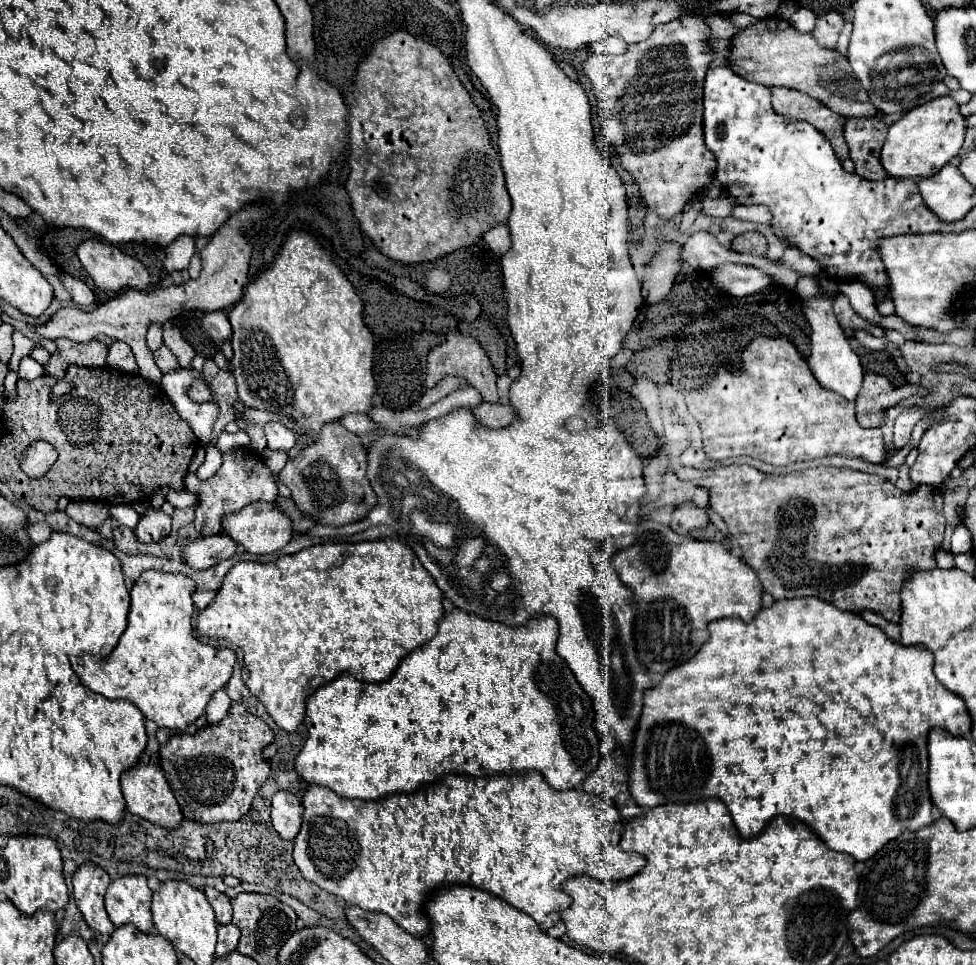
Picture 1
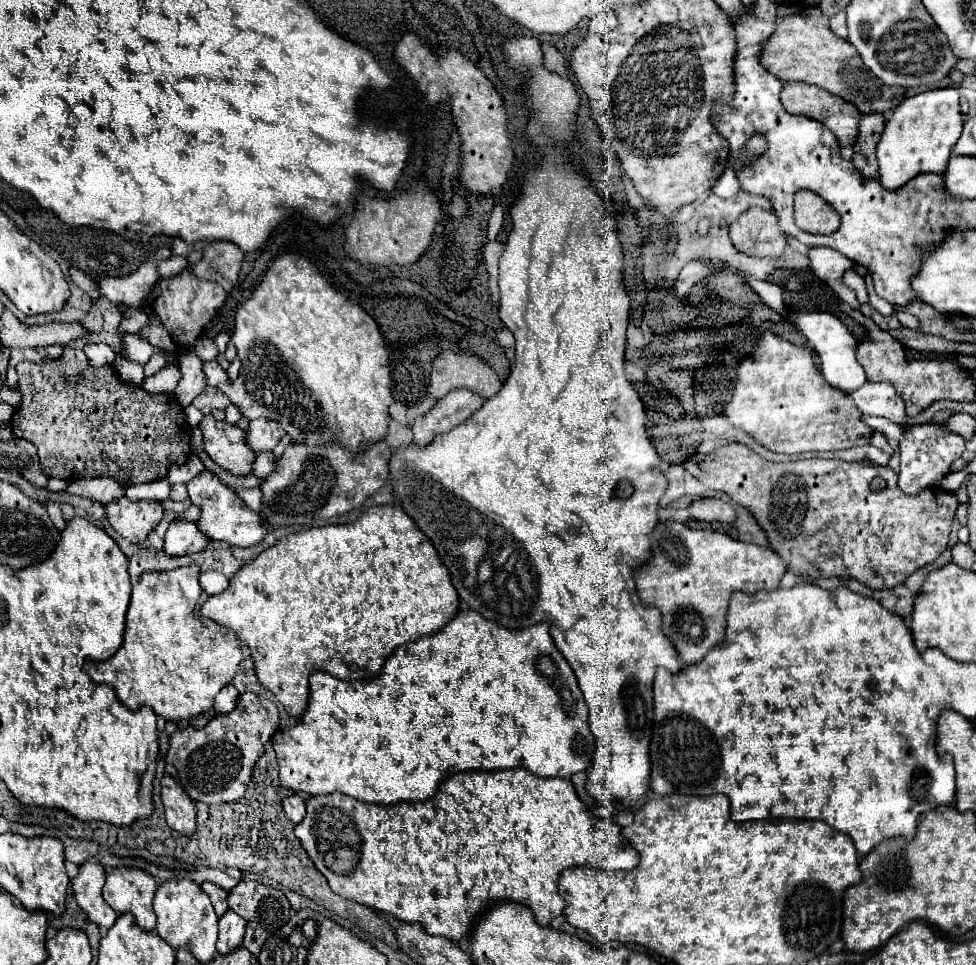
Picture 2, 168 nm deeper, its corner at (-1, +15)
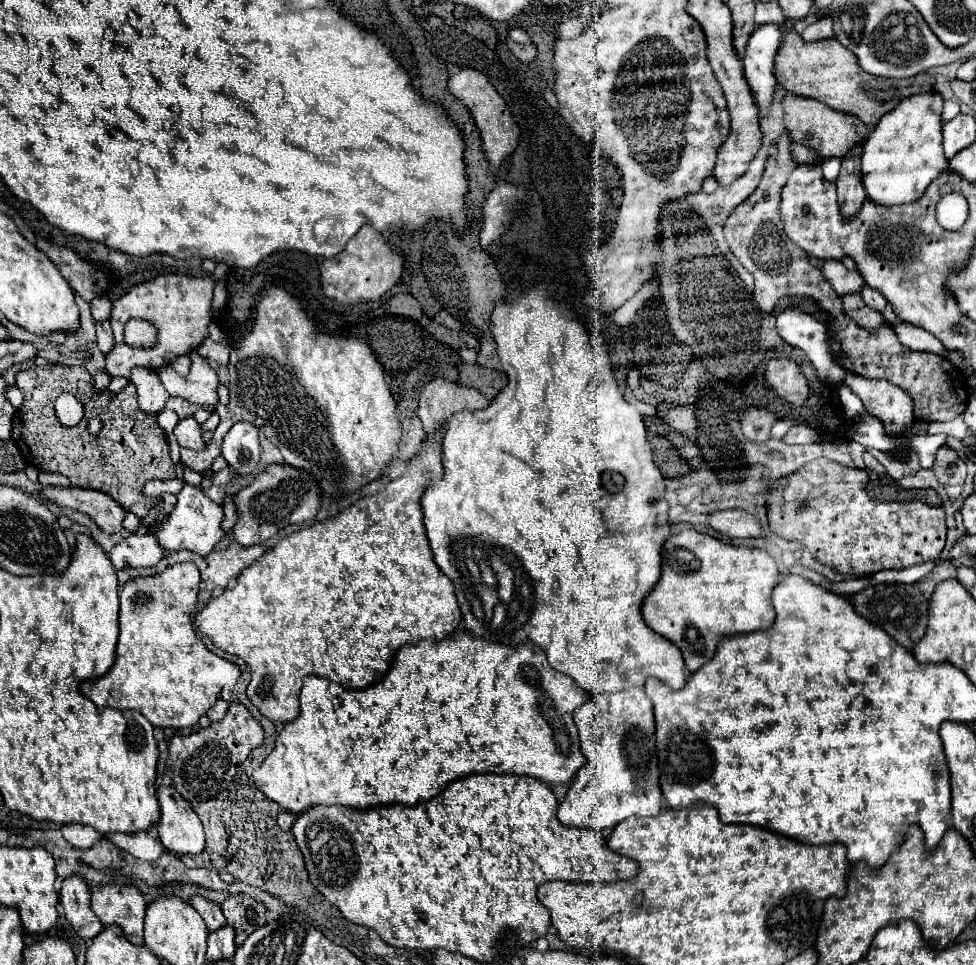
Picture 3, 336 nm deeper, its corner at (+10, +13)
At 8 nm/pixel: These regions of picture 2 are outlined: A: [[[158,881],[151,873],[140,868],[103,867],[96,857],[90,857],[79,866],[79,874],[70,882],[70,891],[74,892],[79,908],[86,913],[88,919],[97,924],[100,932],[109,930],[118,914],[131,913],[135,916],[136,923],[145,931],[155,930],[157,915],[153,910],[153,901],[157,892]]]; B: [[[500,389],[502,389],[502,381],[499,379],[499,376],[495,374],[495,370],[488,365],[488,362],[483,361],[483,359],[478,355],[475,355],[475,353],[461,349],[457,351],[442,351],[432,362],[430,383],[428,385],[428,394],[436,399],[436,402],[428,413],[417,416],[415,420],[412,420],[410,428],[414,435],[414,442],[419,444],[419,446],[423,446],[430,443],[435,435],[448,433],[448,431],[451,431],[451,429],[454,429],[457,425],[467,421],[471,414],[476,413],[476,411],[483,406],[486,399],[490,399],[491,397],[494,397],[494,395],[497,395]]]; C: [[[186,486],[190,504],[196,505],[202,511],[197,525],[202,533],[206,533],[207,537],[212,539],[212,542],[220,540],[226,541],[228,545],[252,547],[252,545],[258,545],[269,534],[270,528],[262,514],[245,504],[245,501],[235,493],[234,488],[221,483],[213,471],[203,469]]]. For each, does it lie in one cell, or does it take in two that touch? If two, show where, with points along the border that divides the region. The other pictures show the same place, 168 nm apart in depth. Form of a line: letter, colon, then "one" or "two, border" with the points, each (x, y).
A: two, border (107, 869), (102, 886), (102, 896), (118, 913)
B: two, border (485, 399), (478, 392), (470, 388), (457, 387), (436, 400)
C: one

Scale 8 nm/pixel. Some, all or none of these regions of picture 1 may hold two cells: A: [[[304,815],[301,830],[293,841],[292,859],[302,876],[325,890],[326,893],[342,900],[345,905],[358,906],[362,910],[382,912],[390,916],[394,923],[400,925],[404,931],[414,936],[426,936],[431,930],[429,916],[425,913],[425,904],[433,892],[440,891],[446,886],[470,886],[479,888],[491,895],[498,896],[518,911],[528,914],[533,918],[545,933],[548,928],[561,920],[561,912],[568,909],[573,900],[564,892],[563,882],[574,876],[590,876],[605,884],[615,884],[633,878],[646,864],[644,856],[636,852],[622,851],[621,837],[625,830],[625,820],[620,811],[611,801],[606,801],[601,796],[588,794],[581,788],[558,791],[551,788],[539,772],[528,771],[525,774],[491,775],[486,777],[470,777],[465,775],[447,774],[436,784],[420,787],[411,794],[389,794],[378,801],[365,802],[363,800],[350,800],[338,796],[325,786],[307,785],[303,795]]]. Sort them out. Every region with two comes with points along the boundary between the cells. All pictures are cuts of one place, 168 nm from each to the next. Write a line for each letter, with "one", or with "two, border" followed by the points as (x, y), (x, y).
A: one

